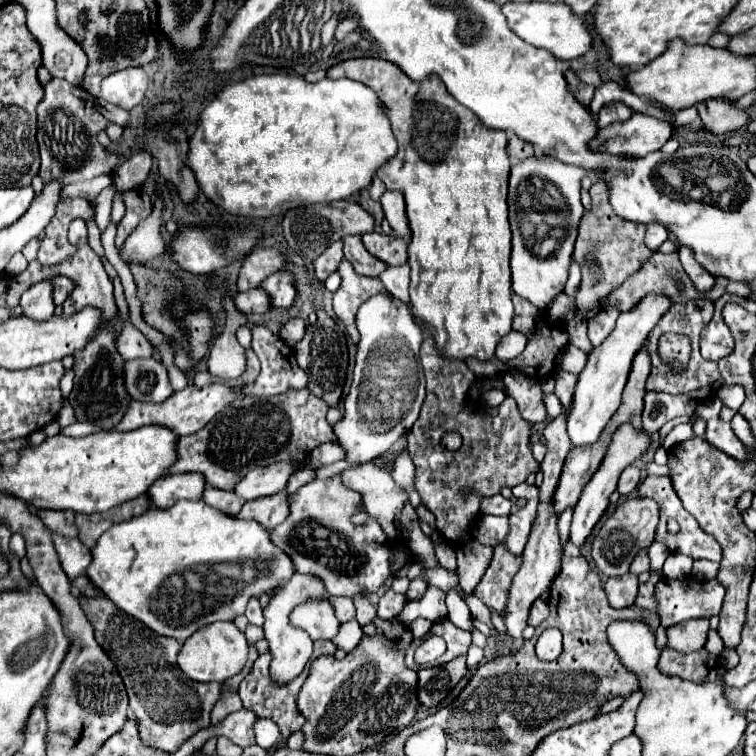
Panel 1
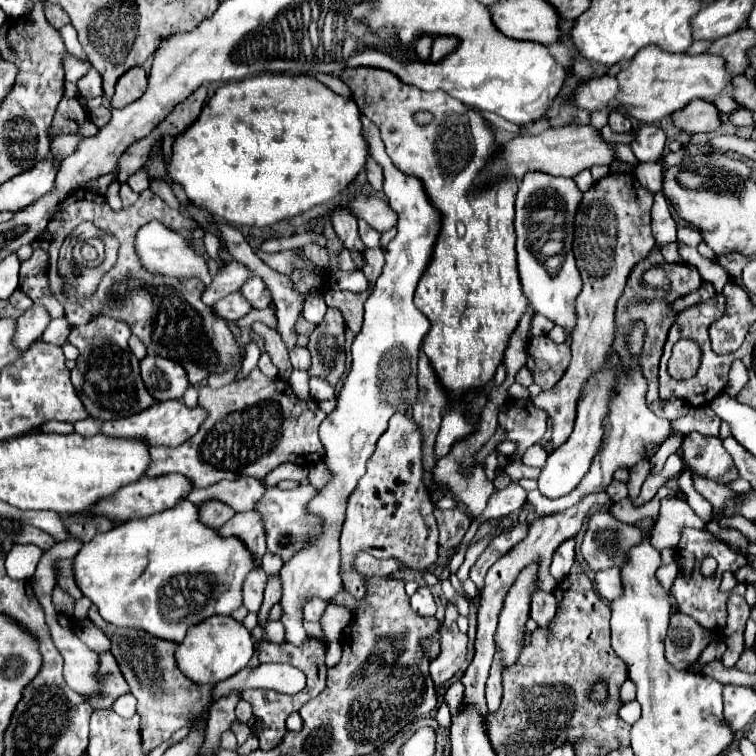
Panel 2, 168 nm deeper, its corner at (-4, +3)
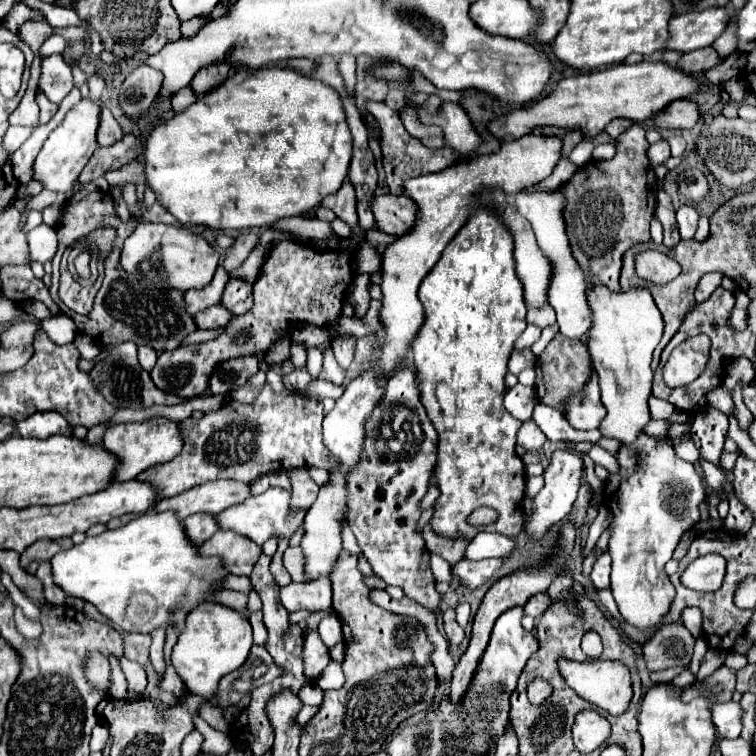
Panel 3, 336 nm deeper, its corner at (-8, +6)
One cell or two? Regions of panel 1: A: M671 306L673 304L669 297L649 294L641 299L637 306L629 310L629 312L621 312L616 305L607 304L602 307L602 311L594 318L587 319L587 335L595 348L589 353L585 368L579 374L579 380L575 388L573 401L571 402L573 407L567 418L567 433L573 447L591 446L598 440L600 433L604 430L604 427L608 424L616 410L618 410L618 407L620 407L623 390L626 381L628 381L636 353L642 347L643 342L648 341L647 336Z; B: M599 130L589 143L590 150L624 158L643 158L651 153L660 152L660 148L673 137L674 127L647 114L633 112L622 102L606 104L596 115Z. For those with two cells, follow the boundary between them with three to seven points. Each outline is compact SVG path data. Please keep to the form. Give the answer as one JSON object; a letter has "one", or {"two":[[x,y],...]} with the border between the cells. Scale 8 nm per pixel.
{"A":{"two":[[621,312],[611,332],[595,347]]},"B":{"two":[[633,112],[624,121],[615,121],[599,128]]}}

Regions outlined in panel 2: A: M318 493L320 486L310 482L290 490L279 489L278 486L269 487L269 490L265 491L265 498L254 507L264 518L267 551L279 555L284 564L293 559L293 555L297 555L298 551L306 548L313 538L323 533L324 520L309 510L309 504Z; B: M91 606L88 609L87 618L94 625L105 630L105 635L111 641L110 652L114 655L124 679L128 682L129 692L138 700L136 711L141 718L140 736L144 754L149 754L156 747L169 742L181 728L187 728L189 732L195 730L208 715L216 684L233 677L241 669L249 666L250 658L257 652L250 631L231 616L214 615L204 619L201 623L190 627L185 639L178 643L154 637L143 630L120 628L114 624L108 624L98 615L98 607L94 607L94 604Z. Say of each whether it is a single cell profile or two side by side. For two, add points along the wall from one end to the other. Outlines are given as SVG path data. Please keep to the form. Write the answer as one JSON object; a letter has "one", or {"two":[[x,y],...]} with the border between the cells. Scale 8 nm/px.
{"A":"one","B":{"two":[[179,643],[173,653],[177,668],[194,682],[208,683],[214,686]]}}

